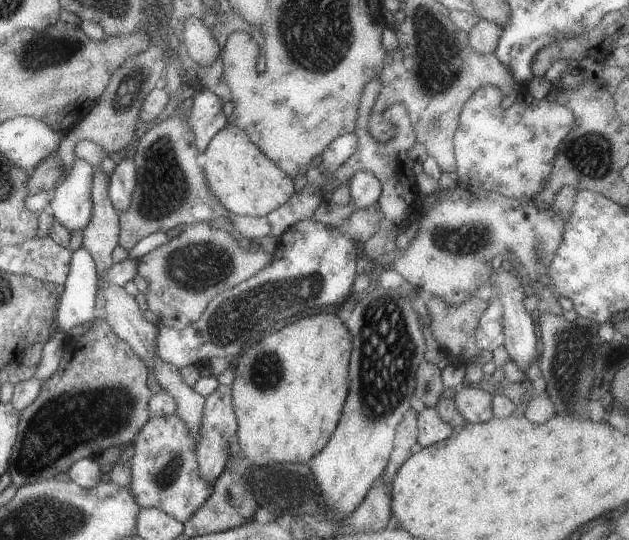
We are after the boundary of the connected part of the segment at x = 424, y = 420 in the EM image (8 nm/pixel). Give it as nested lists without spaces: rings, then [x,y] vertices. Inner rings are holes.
[[[425,407],[418,413],[416,442],[421,447],[446,440],[455,434],[456,429],[446,424],[432,407]]]

